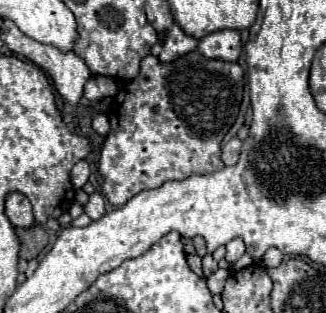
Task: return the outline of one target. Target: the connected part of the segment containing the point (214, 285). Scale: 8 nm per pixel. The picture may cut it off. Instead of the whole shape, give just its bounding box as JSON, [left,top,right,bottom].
[206,270,230,295]

